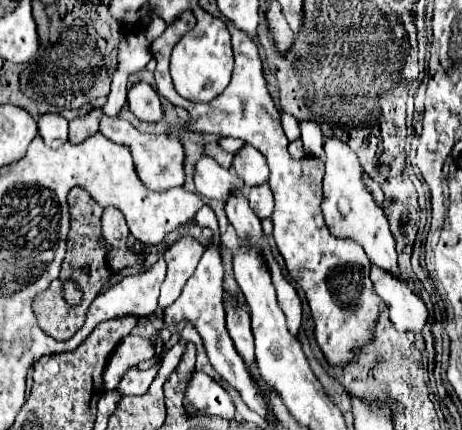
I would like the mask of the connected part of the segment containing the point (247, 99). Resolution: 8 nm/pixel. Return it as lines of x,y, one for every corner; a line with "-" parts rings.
227,23
227,29
231,33
235,53
235,69
231,83
211,103
187,101
189,121
183,129
193,133
235,137
253,145
265,155
267,165
271,169
269,185
275,197
271,221
277,249
285,259
289,275
305,291
321,351
325,353
331,367
343,365
353,359
353,347
371,339
373,321
379,315
381,299
369,279
371,263
359,243
337,239
327,231
327,225
323,223
323,215
319,211
325,163
321,157
305,155
303,159
293,159
289,155
289,141
281,129
279,111
267,91
257,45
247,33
239,31
233,23

